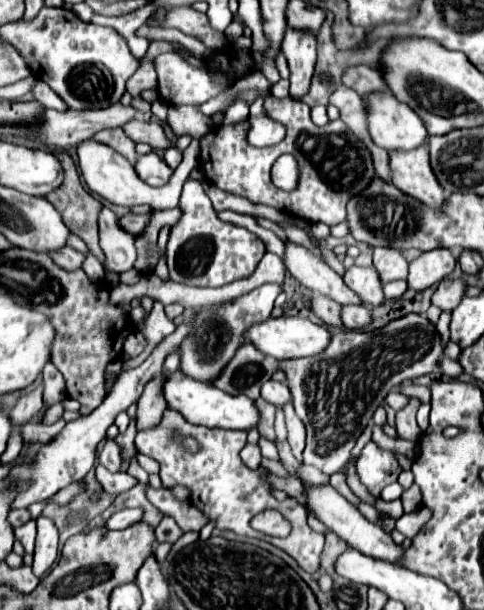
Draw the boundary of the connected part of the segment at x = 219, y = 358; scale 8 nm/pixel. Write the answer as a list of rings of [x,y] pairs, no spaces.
[[[264,284],[262,288],[252,290],[228,304],[194,310],[190,336],[184,340],[182,350],[180,350],[180,356],[182,356],[180,370],[186,376],[202,380],[202,382],[212,382],[214,378],[218,378],[218,374],[224,370],[226,362],[230,362],[230,358],[236,354],[238,346],[244,344],[246,328],[270,318],[274,300],[280,292],[282,292],[282,288],[278,284]]]

